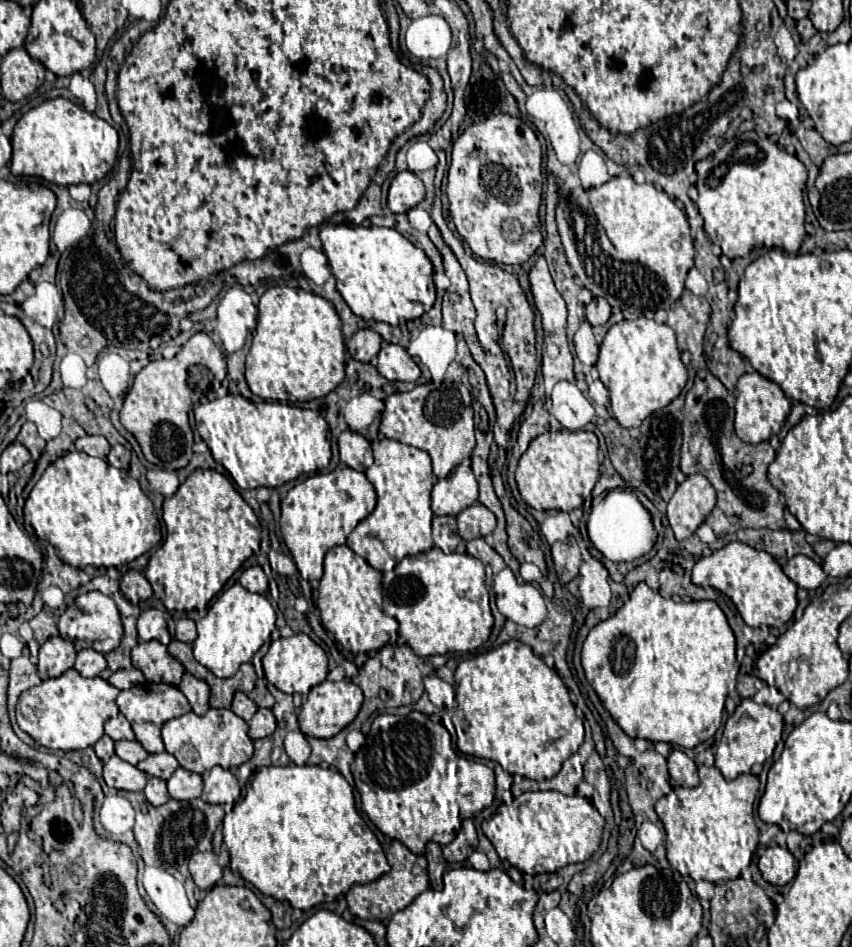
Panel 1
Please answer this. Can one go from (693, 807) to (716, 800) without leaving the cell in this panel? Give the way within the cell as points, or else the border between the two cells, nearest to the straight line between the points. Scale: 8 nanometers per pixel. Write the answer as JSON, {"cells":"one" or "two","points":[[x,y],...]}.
{"cells":"one","points":[[718,811]]}

